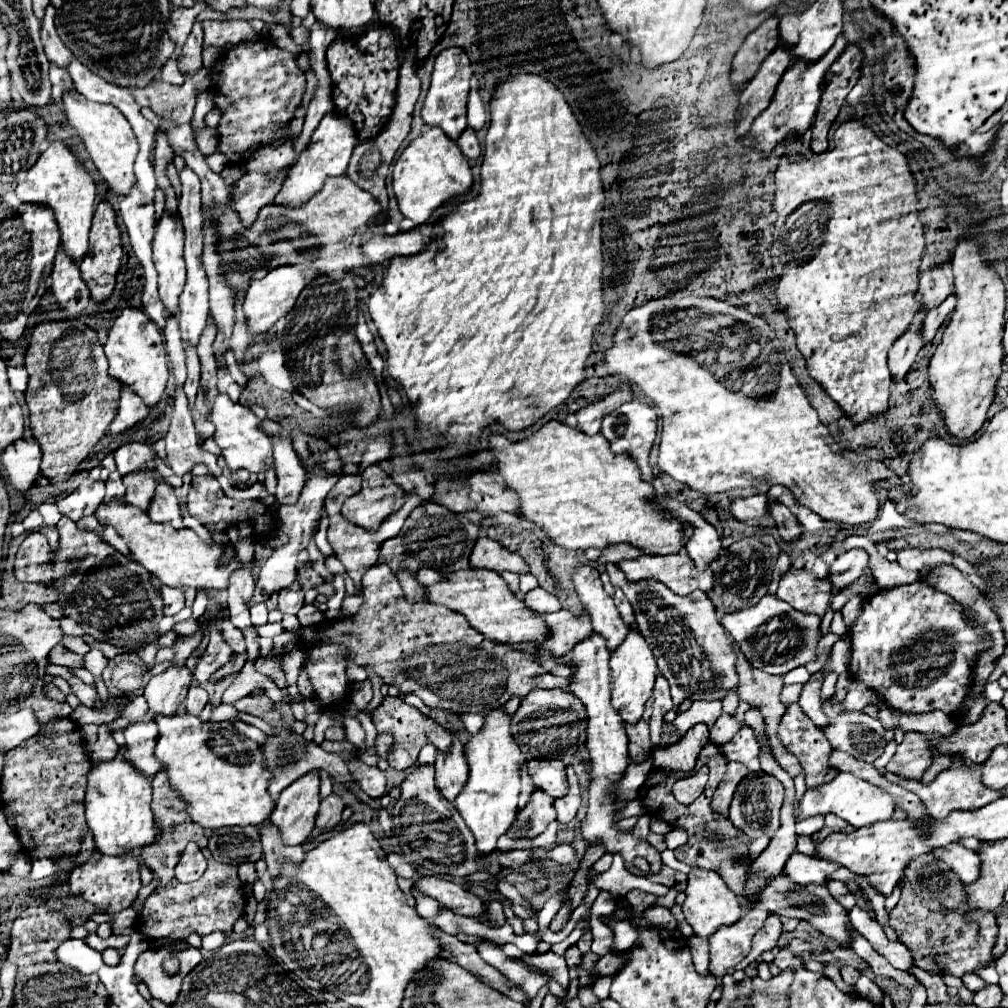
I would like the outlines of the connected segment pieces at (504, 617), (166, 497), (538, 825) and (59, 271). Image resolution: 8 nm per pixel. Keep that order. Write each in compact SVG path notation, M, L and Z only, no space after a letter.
M431 568L419 570L417 578L421 584L427 586L427 600L433 604L443 604L453 608L455 612L463 614L469 624L481 632L485 638L501 642L501 644L535 644L537 648L547 640L549 636L549 626L545 620L533 612L523 600L519 600L507 586L507 582L491 570L479 570L479 568L469 568L461 570L461 580L445 580L439 578L439 574Z
M165 482L157 486L155 498L153 498L151 508L149 508L149 518L153 522L159 522L159 524L171 524L175 530L183 528L181 508L179 508L179 500L175 496L173 486L169 486Z
M537 790L531 796L531 802L517 814L517 820L513 828L507 832L507 836L515 838L515 834L521 830L527 838L539 836L549 822L555 820L555 810L553 810L553 798L549 798L545 792Z
M63 250L55 256L51 278L51 294L57 298L59 308L67 310L71 318L79 318L91 300L89 288L79 274L79 266Z

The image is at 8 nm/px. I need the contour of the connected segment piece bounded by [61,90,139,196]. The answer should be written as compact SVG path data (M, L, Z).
M75 90L67 92L63 96L61 104L63 104L63 110L65 110L65 116L67 116L69 124L81 136L93 164L97 166L97 170L103 176L103 180L107 182L107 186L117 196L129 194L129 190L131 190L131 186L135 182L133 164L135 164L135 158L137 158L135 154L139 150L139 142L137 142L137 136L133 134L133 128L129 126L129 120L113 104L89 102L85 96L77 94Z

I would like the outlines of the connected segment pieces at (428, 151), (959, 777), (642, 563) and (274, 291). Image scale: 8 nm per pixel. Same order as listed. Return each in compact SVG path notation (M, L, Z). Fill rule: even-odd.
M429 128L419 138L403 150L393 168L393 190L399 202L399 210L405 218L413 220L417 226L427 224L429 216L447 200L463 196L473 186L473 174L467 158L461 154L459 146L445 136L441 128Z
M953 756L953 764L951 768L943 770L929 786L917 781L895 776L895 774L885 774L885 778L889 782L895 782L895 784L915 792L923 806L925 806L925 812L931 816L931 818L947 818L953 810L977 810L977 808L983 808L991 802L995 802L1001 794L991 790L991 788L985 788L981 784L981 764L973 764L969 762L965 756Z
M687 552L669 556L641 554L639 558L633 560L621 560L617 562L617 566L625 572L625 578L629 582L657 580L679 596L689 596L693 590L703 590L703 592L713 590L711 570L709 568L705 572L697 570L693 560L687 558Z
M281 266L271 270L263 280L253 280L247 288L247 296L243 302L243 314L249 326L249 334L261 336L265 334L283 314L287 314L299 296L299 292L313 280L313 274L307 270L301 270L299 266Z

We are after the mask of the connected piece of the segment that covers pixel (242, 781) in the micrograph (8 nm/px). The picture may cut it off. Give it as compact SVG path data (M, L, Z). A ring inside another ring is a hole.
M191 714L161 716L157 718L157 726L161 736L155 746L155 756L167 770L171 786L179 790L183 800L189 804L187 810L195 824L217 830L223 826L259 826L269 820L275 806L275 800L267 792L269 782L273 780L273 772L267 768L259 744L239 734L237 728L229 722L201 722Z

